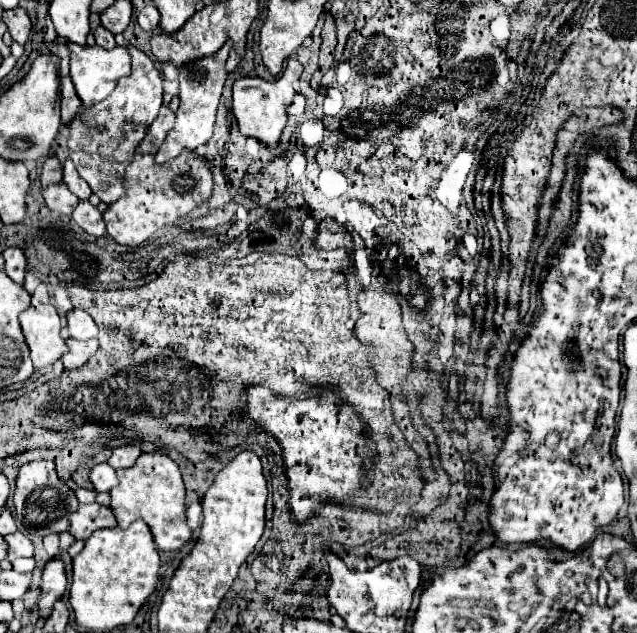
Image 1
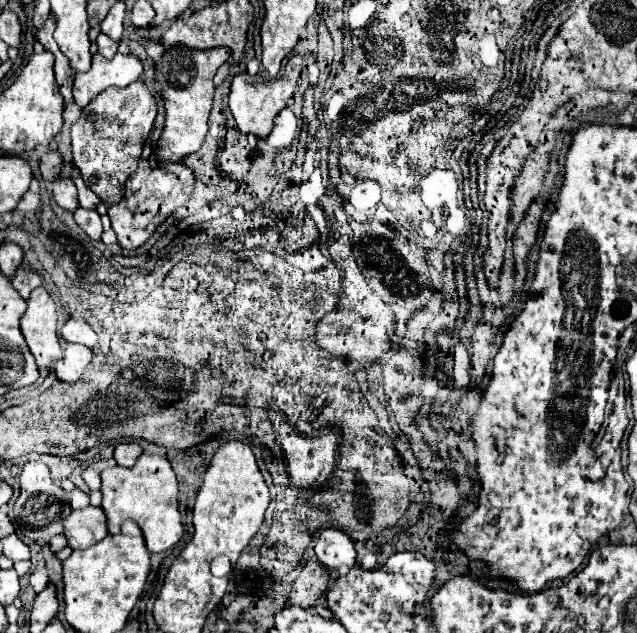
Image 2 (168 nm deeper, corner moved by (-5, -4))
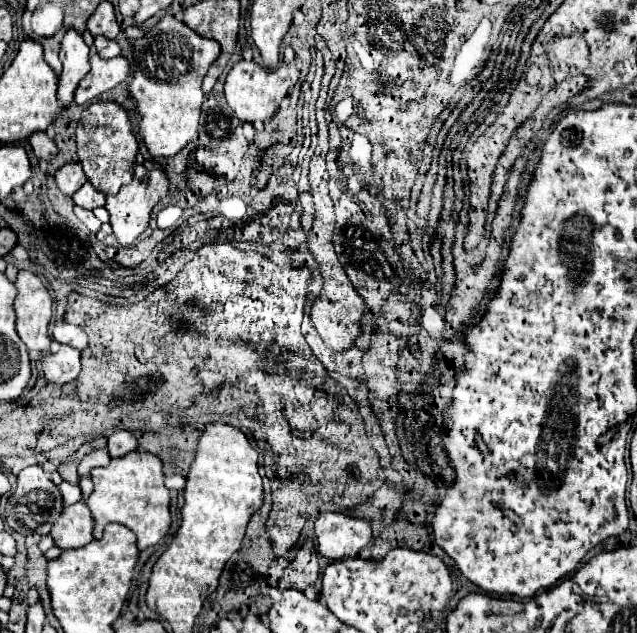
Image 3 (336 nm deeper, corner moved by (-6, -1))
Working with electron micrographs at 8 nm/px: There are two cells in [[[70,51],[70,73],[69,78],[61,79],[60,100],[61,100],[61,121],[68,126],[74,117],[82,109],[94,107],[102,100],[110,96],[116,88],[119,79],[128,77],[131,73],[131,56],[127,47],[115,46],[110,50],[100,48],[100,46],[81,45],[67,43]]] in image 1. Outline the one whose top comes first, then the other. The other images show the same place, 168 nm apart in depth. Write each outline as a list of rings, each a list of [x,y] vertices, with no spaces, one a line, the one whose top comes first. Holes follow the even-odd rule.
[[[67,43],[67,46],[70,51],[69,78],[72,79],[76,95],[81,100],[82,109],[94,107],[94,104],[106,99],[116,88],[119,79],[130,76],[131,56],[127,47],[116,45],[110,50],[105,50],[97,45]]]
[[[62,78],[60,86],[61,121],[68,126],[82,111],[81,100],[76,95],[72,79]]]

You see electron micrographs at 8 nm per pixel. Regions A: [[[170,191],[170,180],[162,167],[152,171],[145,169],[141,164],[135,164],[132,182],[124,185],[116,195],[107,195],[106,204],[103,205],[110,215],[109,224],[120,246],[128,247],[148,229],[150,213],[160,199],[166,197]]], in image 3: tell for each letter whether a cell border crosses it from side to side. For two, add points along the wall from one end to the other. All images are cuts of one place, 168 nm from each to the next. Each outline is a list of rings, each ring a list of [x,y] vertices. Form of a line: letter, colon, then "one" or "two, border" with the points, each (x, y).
A: one

